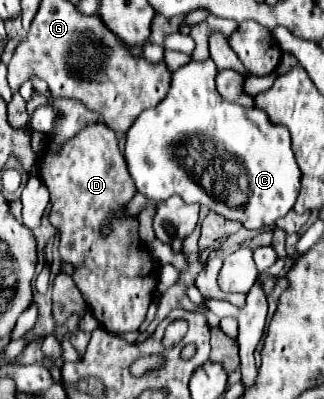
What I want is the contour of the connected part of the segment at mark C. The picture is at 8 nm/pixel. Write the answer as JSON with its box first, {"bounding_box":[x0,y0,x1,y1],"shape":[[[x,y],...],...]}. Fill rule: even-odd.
{"bounding_box":[124,57,300,229],"shape":[[[210,57],[206,61],[190,61],[176,71],[166,99],[140,113],[126,131],[124,157],[128,171],[136,189],[148,199],[166,201],[172,195],[180,195],[186,203],[206,205],[228,219],[238,219],[248,229],[270,227],[294,207],[300,191],[300,169],[290,149],[290,133],[286,127],[274,125],[258,107],[248,109],[224,101],[216,91],[216,75],[218,69]],[[230,161],[238,161],[236,169],[228,165]],[[226,179],[230,181],[230,189],[224,189]]]}

